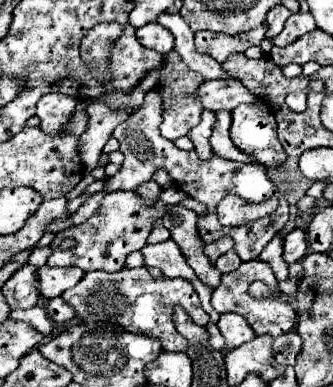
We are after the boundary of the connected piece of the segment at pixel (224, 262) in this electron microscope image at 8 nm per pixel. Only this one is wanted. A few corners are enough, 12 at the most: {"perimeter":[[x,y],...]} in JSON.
{"perimeter":[[231,250],[215,266],[231,272],[241,266],[241,258]]}

